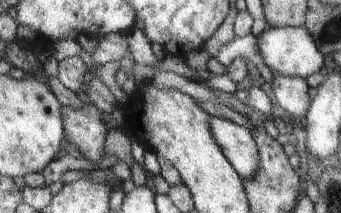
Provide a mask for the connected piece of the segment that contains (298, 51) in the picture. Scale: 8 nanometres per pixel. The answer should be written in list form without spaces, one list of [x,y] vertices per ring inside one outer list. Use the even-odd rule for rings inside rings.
[[[268,26],[258,36],[254,36],[257,50],[266,67],[274,75],[282,77],[302,77],[316,74],[324,65],[324,55],[318,50],[315,40],[306,27]]]

